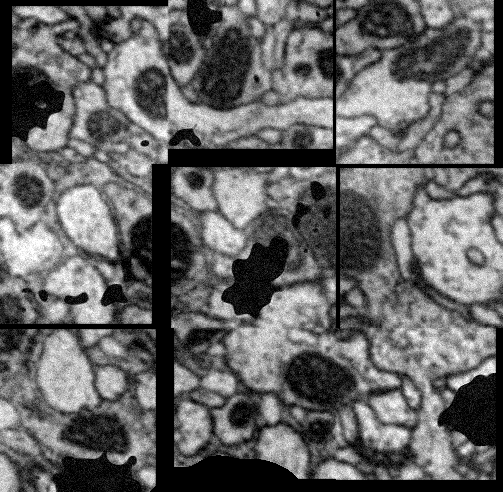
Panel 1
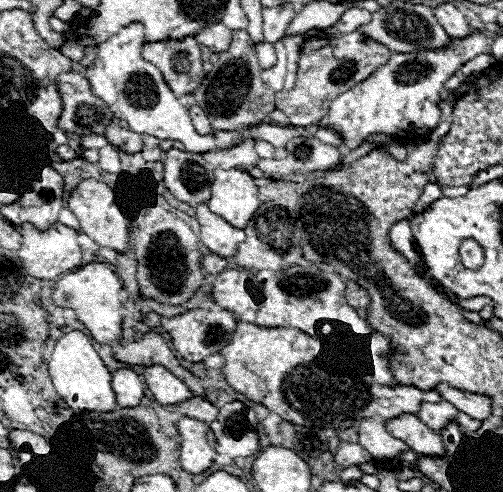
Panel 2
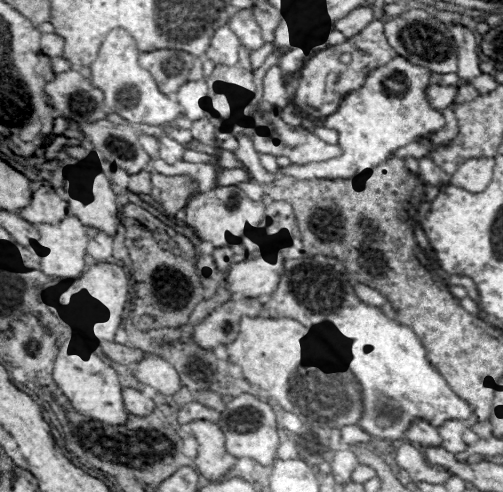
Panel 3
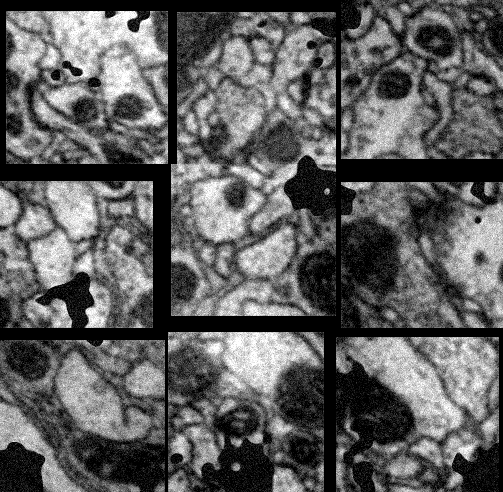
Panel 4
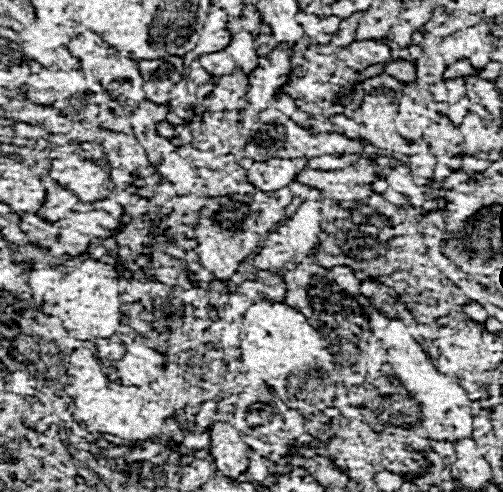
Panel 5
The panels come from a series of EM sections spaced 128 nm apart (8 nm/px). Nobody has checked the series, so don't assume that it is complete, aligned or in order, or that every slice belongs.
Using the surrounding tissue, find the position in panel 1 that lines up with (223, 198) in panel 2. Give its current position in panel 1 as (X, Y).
(226, 201)

